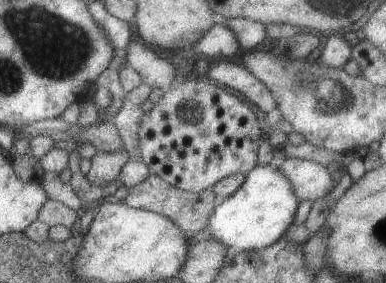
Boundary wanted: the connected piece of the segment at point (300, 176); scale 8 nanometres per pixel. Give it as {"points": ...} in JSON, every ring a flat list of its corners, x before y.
{"points":[[288,158,277,161,277,167,292,183,300,201,314,202,325,197,336,187,332,171,324,164,300,158]]}

